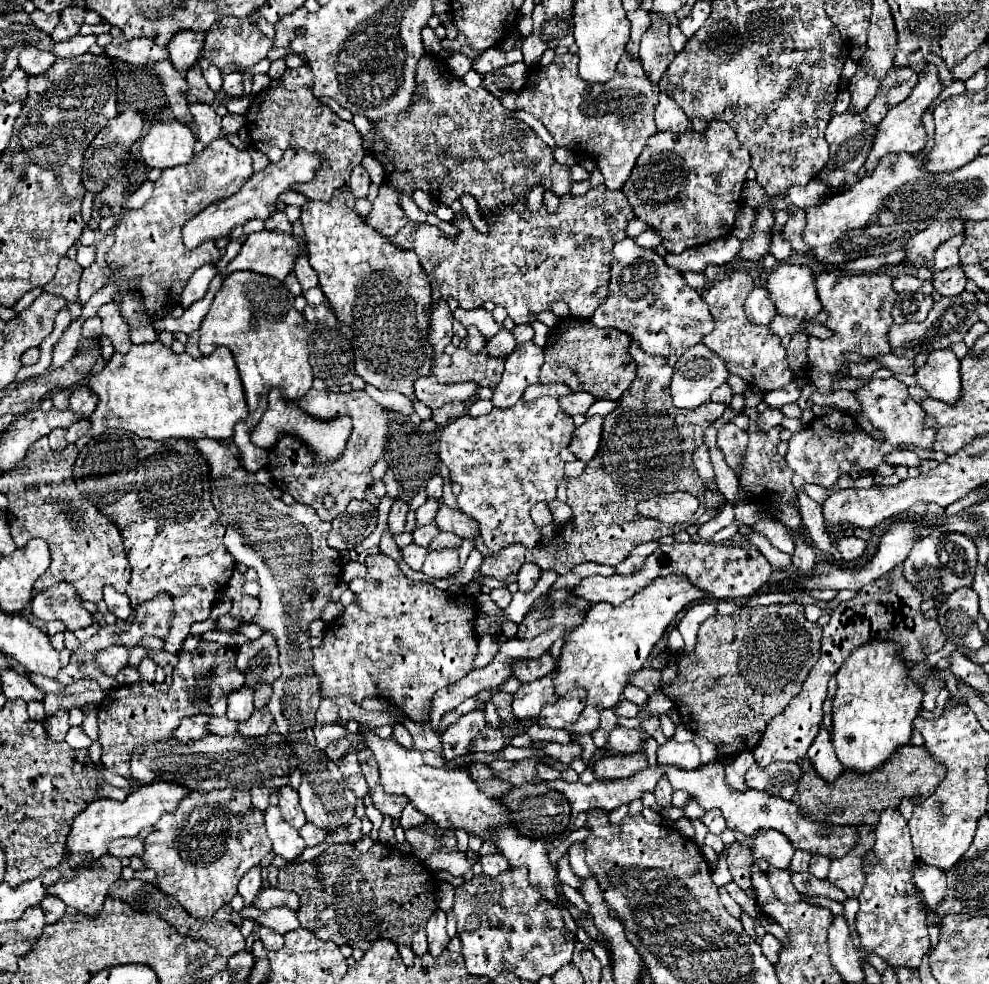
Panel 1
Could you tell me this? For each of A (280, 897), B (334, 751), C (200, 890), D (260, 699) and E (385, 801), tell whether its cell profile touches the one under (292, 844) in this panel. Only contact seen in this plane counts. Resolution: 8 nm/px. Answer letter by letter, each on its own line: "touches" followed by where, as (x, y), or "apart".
A: apart
B: apart
C: touches (267, 832)
D: apart
E: apart

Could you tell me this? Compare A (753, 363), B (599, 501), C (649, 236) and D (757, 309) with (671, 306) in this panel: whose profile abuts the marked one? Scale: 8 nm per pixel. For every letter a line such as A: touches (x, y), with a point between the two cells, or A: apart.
A: touches (709, 313)
B: touches (651, 355)
C: touches (641, 246)
D: apart

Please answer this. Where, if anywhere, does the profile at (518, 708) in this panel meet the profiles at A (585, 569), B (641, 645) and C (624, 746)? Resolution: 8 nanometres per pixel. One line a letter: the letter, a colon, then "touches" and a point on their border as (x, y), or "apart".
A: apart
B: touches (554, 685)
C: apart

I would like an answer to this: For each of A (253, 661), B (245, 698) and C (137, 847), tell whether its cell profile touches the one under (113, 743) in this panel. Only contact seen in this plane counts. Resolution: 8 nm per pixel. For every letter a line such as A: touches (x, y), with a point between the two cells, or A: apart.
A: touches (237, 669)
B: touches (228, 697)
C: apart

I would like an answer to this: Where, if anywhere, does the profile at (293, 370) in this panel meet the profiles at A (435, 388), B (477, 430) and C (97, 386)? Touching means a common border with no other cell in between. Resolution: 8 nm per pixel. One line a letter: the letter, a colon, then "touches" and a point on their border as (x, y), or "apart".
A: apart
B: apart
C: touches (240, 380)

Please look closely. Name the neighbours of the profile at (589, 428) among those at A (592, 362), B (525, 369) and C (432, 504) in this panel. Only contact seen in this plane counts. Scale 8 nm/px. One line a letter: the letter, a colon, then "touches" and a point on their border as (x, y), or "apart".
A: apart
B: apart
C: apart

